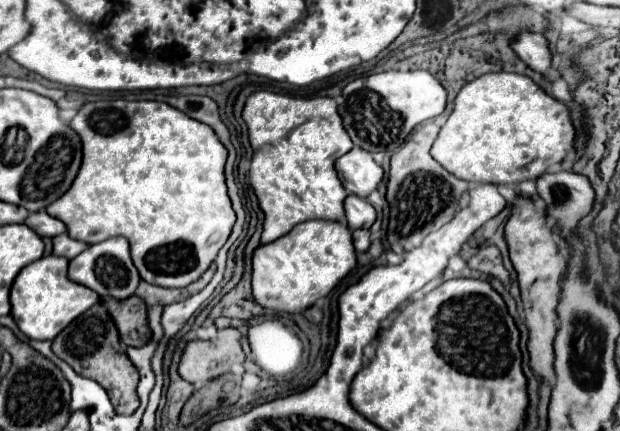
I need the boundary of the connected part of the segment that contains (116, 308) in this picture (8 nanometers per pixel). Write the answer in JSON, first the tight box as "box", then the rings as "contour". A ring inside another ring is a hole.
{"box":[100,296,152,346],"contour":[[[130,296],[126,300],[102,298],[100,302],[106,304],[110,316],[114,318],[122,344],[144,346],[146,342],[152,340],[152,330],[148,326],[146,302],[142,298],[138,298],[138,296]]]}

